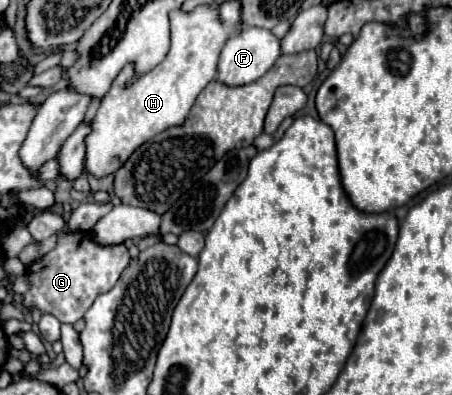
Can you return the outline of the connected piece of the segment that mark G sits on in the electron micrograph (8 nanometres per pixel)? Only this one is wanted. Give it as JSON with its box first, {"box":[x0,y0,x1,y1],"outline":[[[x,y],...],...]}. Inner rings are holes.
{"box":[23,230,131,324],"outline":[[[67,230],[59,234],[53,250],[33,260],[25,268],[25,276],[29,280],[29,290],[23,294],[23,306],[27,310],[39,308],[41,314],[55,316],[61,324],[75,324],[87,308],[93,304],[95,296],[109,292],[119,280],[123,268],[127,268],[131,256],[125,244],[103,246],[97,244],[91,232],[73,232]]]}

